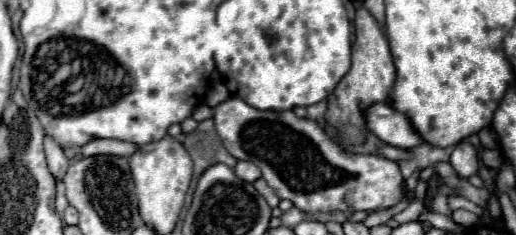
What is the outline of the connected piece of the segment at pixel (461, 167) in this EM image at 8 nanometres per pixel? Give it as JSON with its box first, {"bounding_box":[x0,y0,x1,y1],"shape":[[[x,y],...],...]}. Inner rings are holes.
{"bounding_box":[449,140,479,178],"shape":[[[463,140],[461,144],[455,146],[455,150],[453,150],[449,162],[451,162],[451,166],[455,168],[455,172],[457,172],[461,178],[469,178],[471,174],[477,172],[477,166],[479,166],[477,152],[475,152],[473,144],[469,144],[467,140]]]}

